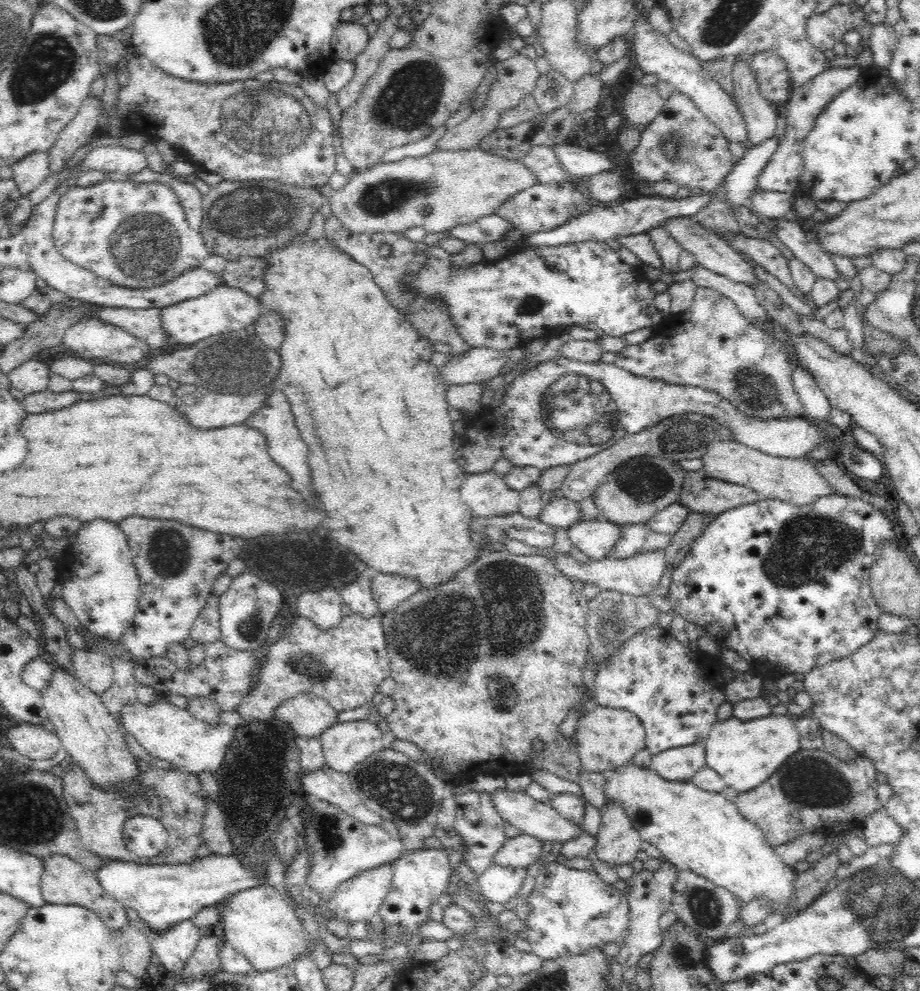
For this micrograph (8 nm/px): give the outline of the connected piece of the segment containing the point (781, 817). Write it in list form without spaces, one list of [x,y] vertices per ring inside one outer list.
[[[800,747],[764,784],[739,793],[734,801],[742,816],[756,824],[768,844],[776,847],[801,834],[833,828],[837,823],[856,825],[870,814],[886,809],[886,803],[876,793],[879,785],[876,772],[870,758],[862,755],[856,760],[842,761],[824,747],[812,750]]]

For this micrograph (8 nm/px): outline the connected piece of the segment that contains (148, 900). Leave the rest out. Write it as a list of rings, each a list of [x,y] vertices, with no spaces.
[[[209,854],[191,863],[161,865],[105,859],[95,871],[102,888],[122,906],[133,908],[144,923],[162,933],[174,924],[191,919],[203,908],[216,905],[236,892],[268,884],[265,872],[250,872],[233,854]]]

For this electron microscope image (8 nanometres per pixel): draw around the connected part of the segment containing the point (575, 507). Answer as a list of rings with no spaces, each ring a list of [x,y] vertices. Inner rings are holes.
[[[558,496],[545,500],[544,508],[538,520],[550,526],[565,528],[582,522],[580,519],[580,503]]]

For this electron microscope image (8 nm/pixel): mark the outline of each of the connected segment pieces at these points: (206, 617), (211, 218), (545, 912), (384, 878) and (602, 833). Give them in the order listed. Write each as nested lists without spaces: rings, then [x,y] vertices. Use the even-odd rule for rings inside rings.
[[[211,594],[199,618],[196,618],[189,637],[196,643],[208,644],[208,642],[216,642],[220,633],[219,597]]]
[[[222,180],[211,186],[203,196],[204,216],[200,233],[205,246],[212,255],[222,256],[231,263],[235,258],[243,256],[266,257],[270,250],[282,248],[294,240],[296,234],[309,228],[313,214],[324,206],[326,195],[316,188],[290,185],[279,180]]]
[[[546,862],[544,866],[539,868],[536,876],[536,883],[526,902],[529,909],[528,914],[524,915],[524,923],[527,928],[528,940],[531,944],[532,953],[538,955],[539,958],[542,958],[542,961],[553,960],[559,958],[559,956],[578,955],[589,949],[602,949],[604,944],[610,944],[610,942],[618,942],[621,946],[624,934],[626,934],[626,930],[628,930],[628,922],[630,922],[630,919],[628,918],[628,914],[630,914],[630,905],[628,902],[628,895],[626,895],[625,891],[620,891],[614,888],[614,885],[603,881],[596,871],[569,868],[558,862]]]
[[[384,863],[349,878],[331,898],[322,900],[323,908],[335,913],[331,918],[340,918],[347,924],[370,921],[393,886],[393,865]]]
[[[608,799],[600,808],[601,823],[595,841],[596,857],[613,868],[636,859],[643,840],[618,801]]]

